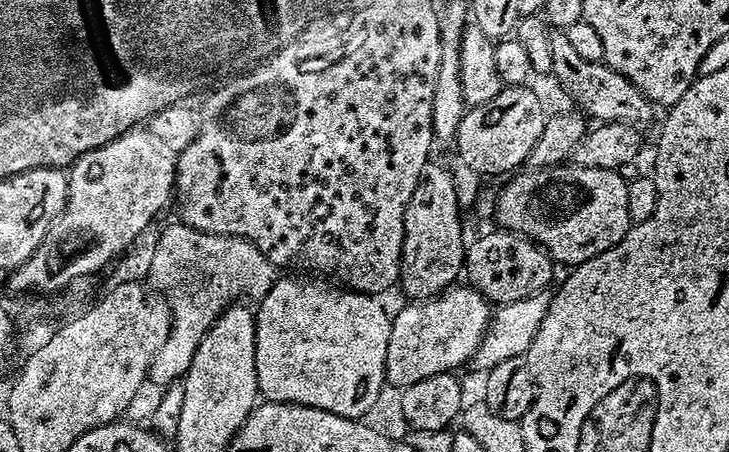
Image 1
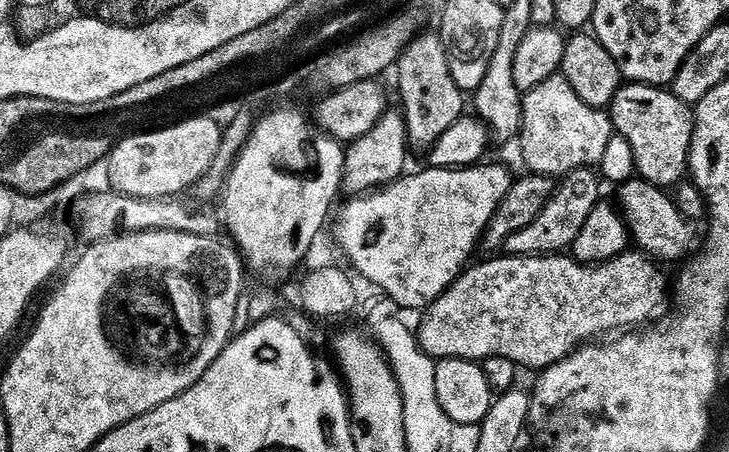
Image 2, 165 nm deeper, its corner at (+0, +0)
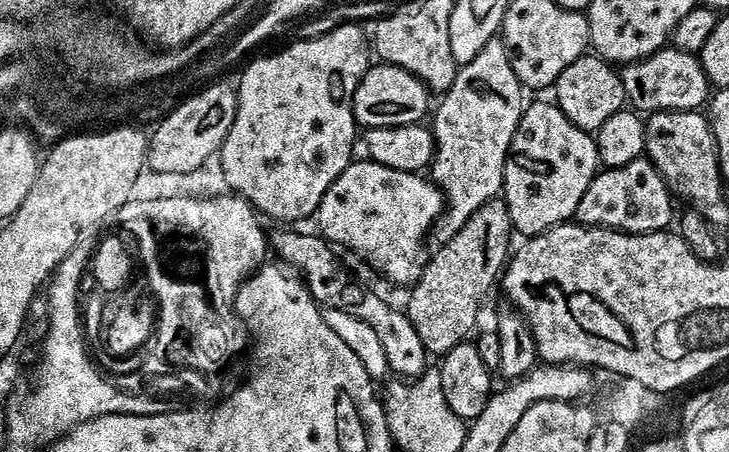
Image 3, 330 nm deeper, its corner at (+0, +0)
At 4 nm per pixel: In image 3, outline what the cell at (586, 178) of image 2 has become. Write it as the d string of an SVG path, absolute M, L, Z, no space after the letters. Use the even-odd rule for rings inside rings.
M529 103L504 171L502 196L510 210L513 229L524 238L535 238L575 221L578 206L601 168L600 146L593 133L574 126L555 103Z

